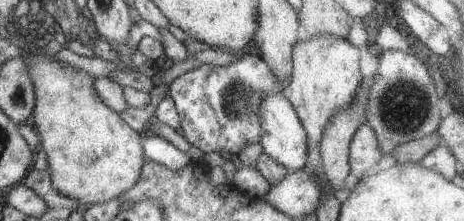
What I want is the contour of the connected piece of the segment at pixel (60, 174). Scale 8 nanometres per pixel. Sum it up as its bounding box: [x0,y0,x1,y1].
[22,44,146,205]

